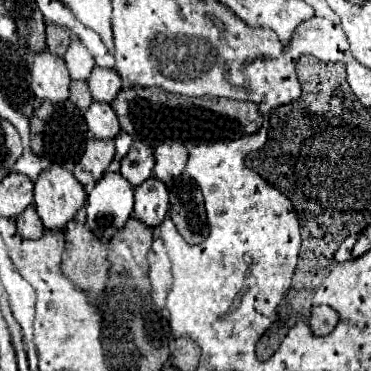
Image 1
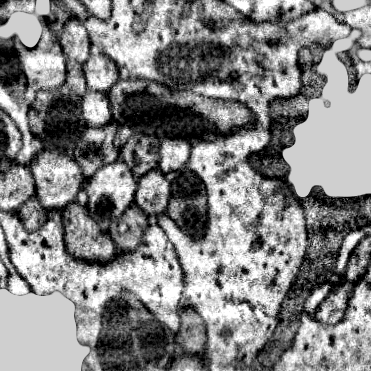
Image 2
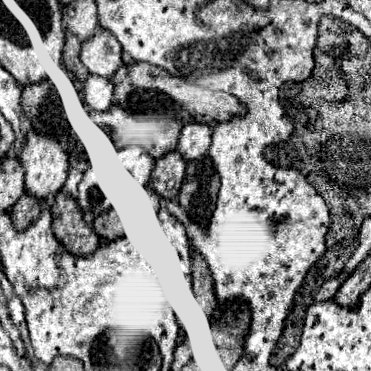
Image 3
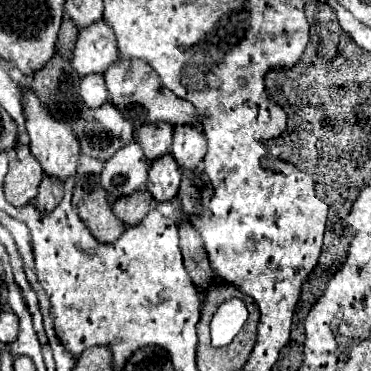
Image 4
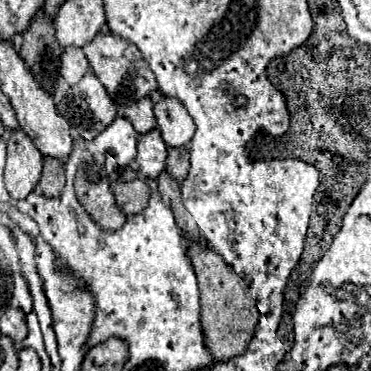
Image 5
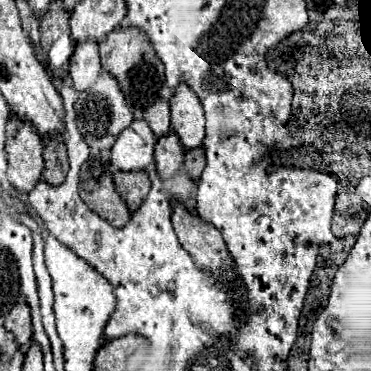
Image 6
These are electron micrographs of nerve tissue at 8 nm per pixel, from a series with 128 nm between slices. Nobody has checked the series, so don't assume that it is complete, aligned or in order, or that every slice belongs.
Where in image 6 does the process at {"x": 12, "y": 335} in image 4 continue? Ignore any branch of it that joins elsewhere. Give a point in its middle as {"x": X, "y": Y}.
{"x": 20, "y": 322}

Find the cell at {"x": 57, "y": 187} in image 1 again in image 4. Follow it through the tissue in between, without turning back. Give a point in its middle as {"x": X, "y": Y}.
{"x": 53, "y": 143}

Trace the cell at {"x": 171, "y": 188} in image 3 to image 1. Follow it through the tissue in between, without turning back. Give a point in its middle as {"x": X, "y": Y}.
{"x": 152, "y": 197}

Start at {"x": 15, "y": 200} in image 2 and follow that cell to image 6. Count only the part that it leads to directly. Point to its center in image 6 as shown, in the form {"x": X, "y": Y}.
{"x": 25, "y": 148}

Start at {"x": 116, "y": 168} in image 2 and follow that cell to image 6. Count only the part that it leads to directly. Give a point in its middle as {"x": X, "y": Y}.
{"x": 133, "y": 152}

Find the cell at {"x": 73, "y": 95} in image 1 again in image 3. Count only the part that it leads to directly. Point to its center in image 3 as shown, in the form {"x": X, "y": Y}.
{"x": 72, "y": 54}

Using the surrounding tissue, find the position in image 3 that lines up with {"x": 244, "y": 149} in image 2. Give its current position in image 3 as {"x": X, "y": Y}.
{"x": 257, "y": 142}

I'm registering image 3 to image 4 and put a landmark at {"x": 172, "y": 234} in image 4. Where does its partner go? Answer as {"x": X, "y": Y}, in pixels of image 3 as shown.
{"x": 176, "y": 222}

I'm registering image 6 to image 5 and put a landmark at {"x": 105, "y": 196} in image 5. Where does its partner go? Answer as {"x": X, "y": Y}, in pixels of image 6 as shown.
{"x": 107, "y": 200}

